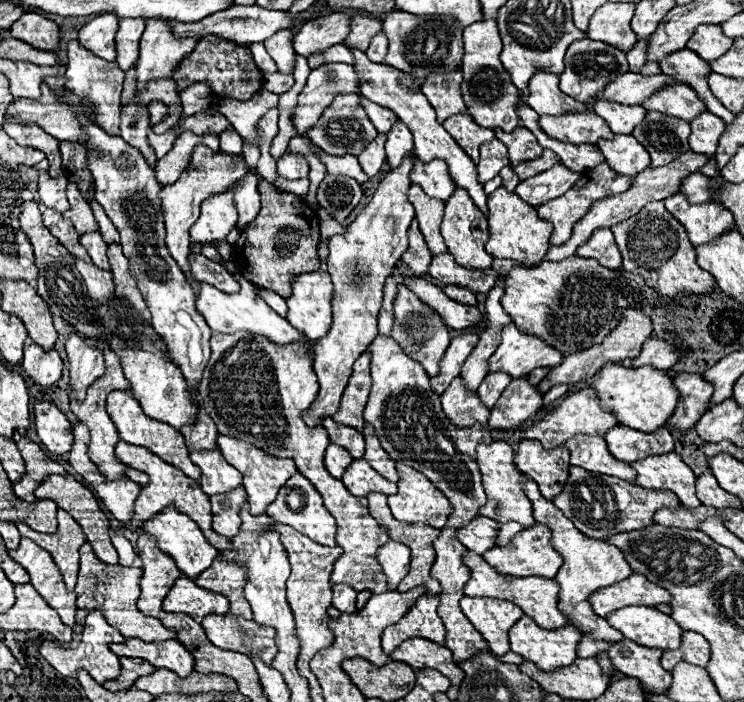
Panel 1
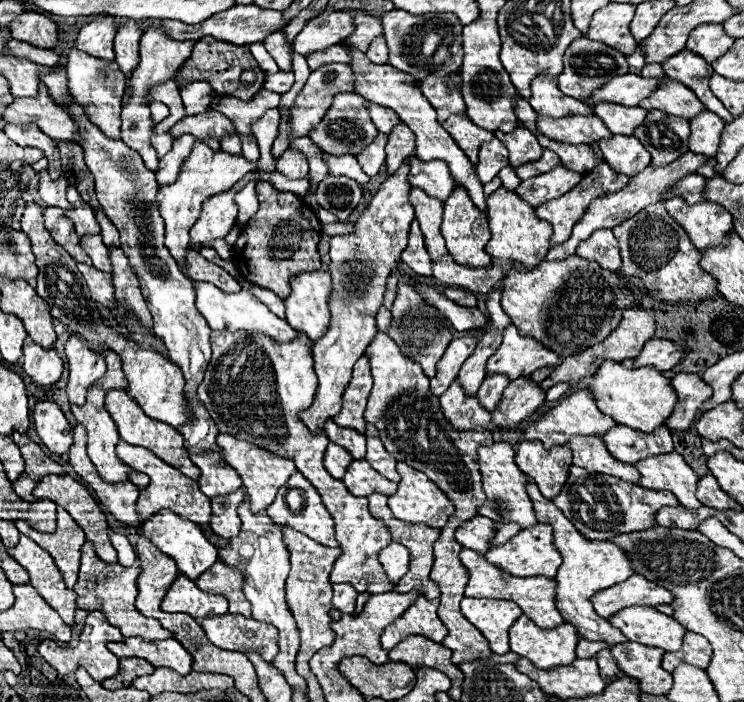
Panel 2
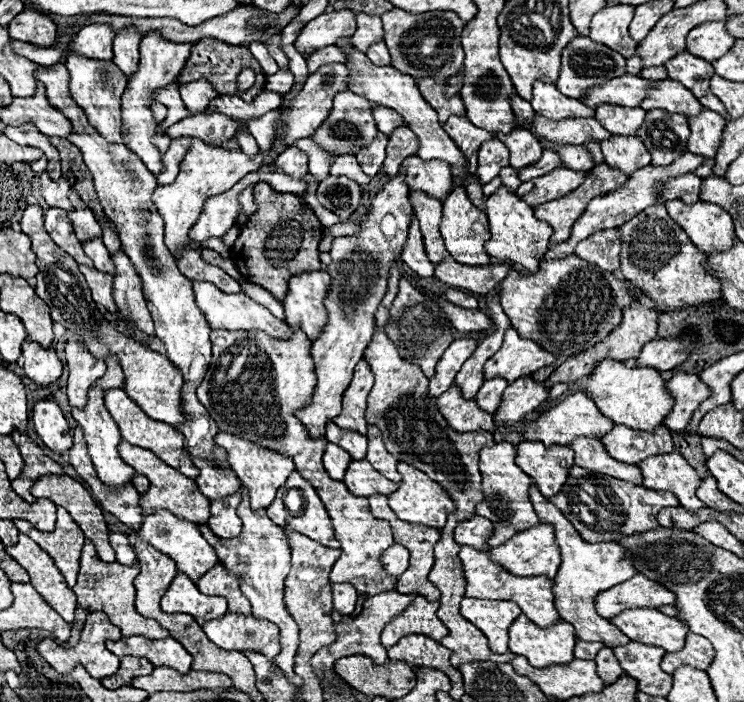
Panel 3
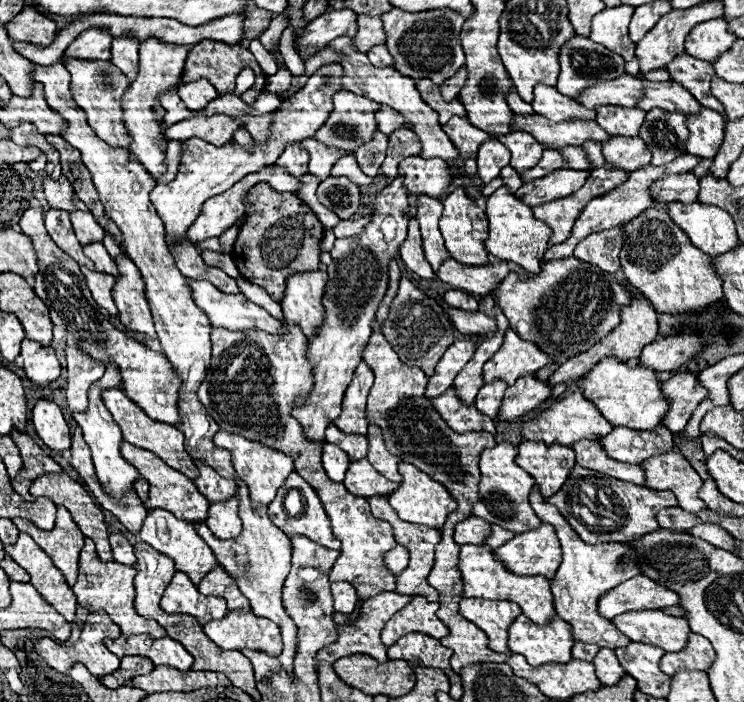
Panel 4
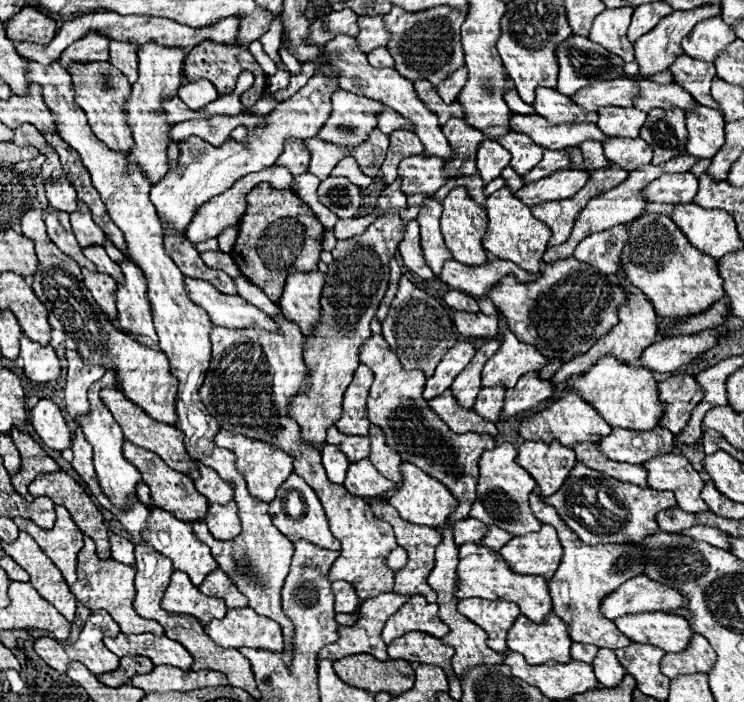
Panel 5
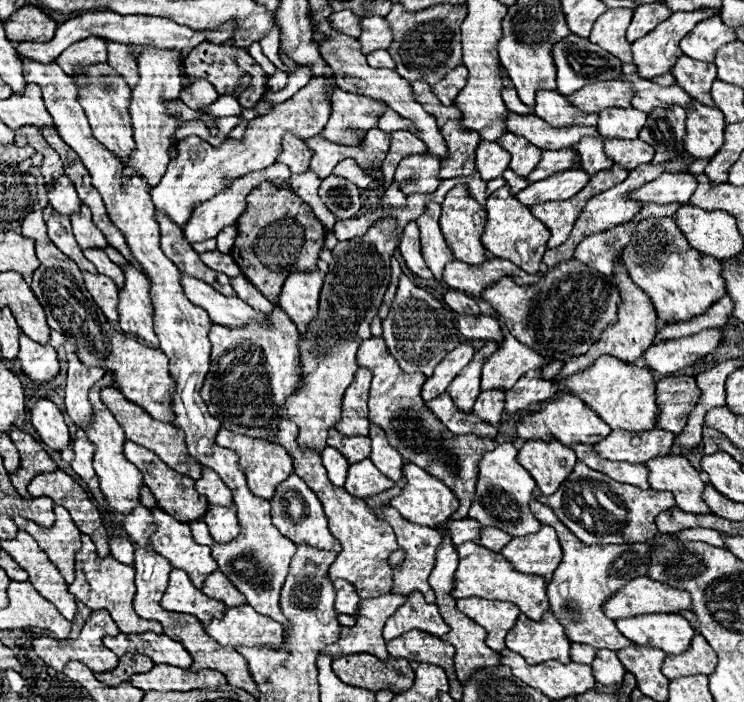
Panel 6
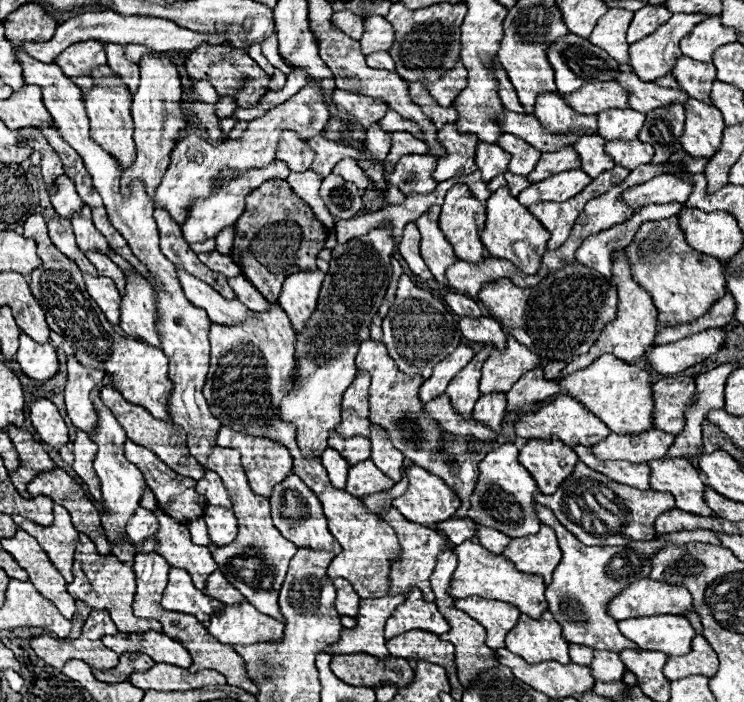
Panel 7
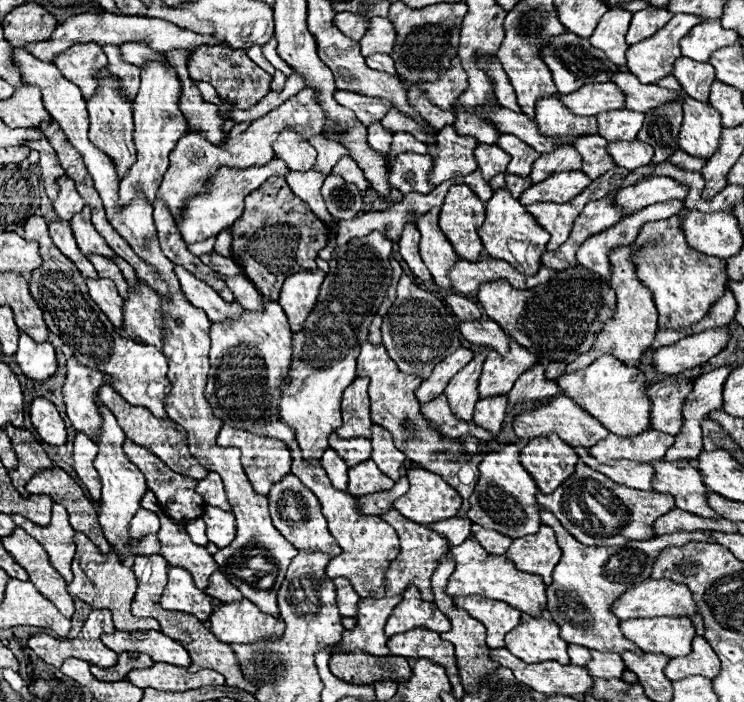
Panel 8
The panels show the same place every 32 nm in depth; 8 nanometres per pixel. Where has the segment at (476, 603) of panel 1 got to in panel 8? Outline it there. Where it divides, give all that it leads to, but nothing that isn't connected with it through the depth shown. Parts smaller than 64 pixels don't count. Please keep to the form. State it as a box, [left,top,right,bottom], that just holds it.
[454,596,520,648]

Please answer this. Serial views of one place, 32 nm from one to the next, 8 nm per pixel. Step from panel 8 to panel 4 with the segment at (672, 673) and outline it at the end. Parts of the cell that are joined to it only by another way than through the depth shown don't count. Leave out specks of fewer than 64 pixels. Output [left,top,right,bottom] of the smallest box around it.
[660,634,716,676]

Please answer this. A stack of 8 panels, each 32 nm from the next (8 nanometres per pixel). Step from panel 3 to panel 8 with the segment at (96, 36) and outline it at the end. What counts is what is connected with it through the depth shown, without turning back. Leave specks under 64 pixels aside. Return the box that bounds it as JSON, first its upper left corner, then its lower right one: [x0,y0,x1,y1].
[54,42,108,98]

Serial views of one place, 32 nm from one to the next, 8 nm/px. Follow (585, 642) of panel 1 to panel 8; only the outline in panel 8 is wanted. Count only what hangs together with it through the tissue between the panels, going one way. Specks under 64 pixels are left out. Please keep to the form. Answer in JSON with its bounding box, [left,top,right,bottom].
[568,644,590,666]

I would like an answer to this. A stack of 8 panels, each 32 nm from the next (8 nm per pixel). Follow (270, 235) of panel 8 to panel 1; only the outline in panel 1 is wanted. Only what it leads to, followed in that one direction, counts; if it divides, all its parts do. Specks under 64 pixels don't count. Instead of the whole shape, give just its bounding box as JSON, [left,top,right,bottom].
[232,180,320,298]

